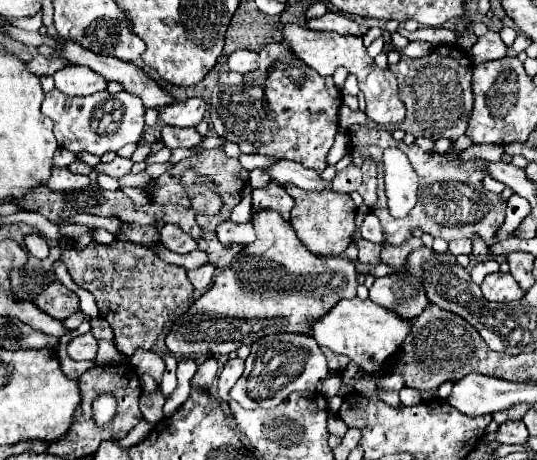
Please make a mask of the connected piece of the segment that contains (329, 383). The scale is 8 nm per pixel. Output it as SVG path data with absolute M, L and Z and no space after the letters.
M332 375L332 377L328 377L326 383L324 383L324 387L322 387L322 395L324 395L326 399L340 395L340 387L342 387L342 383L344 383L344 381L342 381L340 375Z

